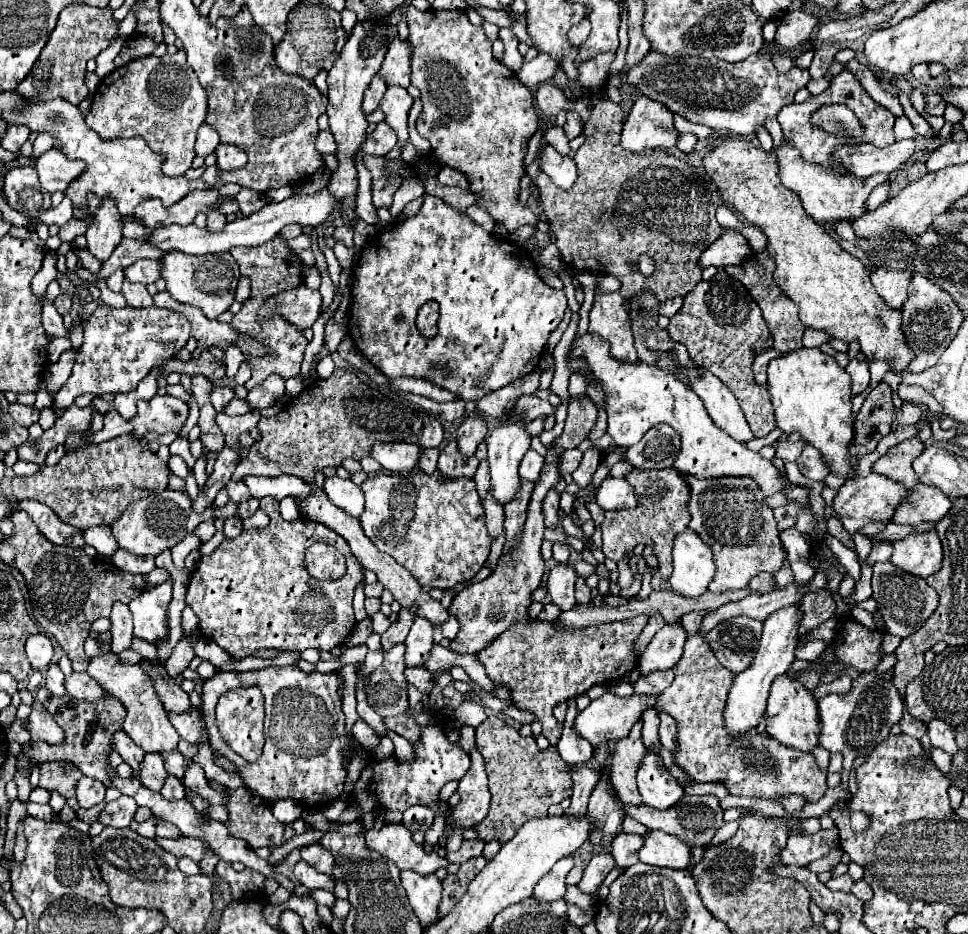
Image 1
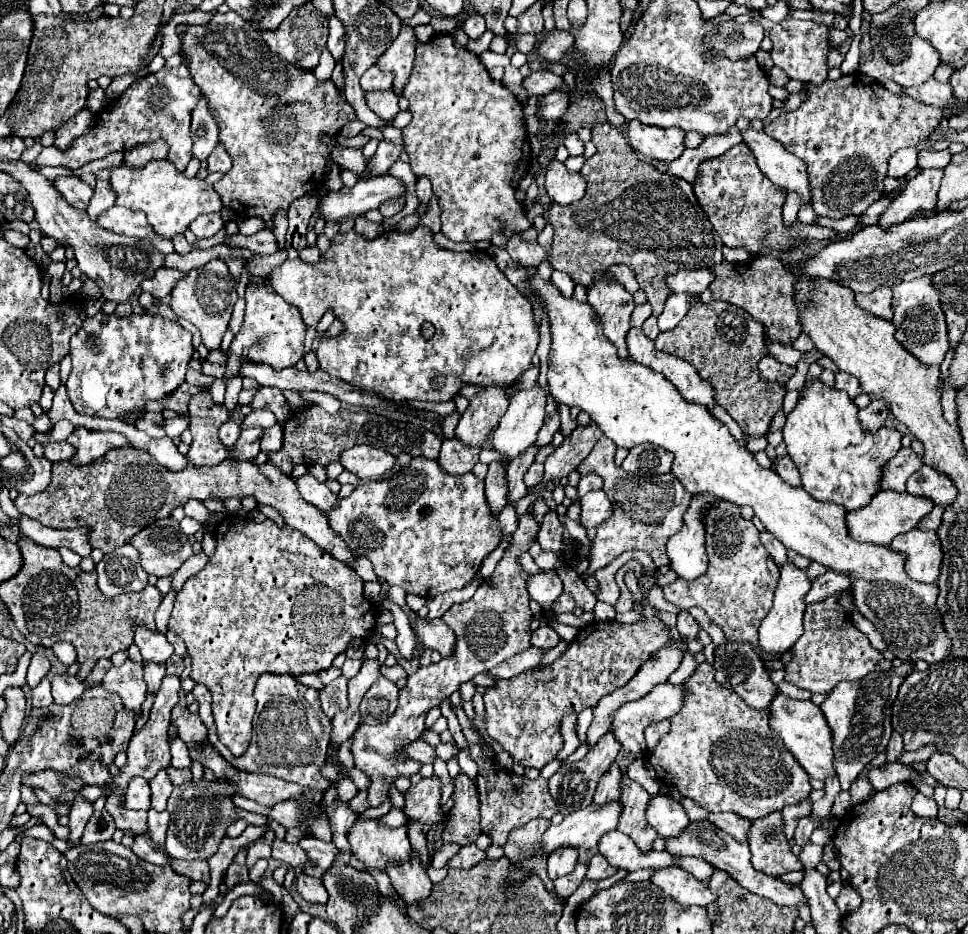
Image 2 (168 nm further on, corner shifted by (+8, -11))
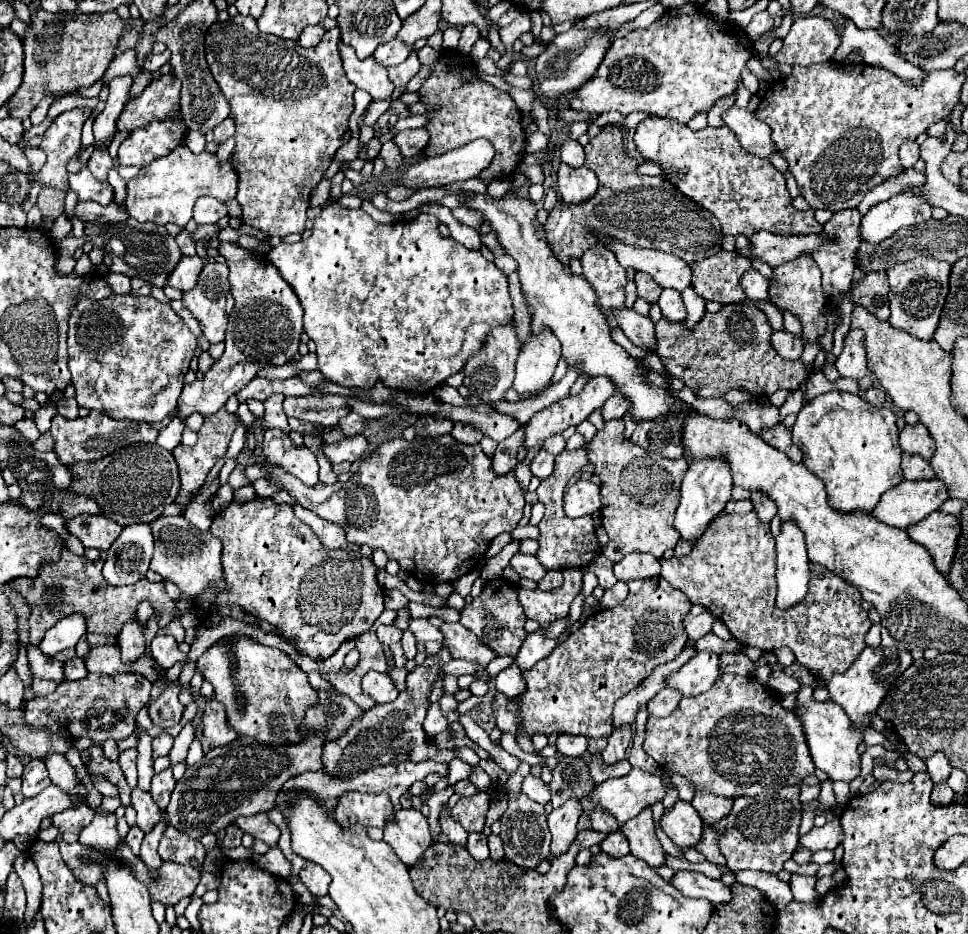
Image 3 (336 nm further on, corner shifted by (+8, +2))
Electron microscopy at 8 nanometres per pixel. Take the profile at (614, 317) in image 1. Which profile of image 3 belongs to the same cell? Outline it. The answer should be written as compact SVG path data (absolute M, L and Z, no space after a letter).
M592 247L580 257L584 277L594 287L598 299L596 305L604 309L604 315L608 317L608 325L616 327L616 317L612 315L612 309L624 307L624 287L626 287L626 271L616 261L614 253L606 247Z

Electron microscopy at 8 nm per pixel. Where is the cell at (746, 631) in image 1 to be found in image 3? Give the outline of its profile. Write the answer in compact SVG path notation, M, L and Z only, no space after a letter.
M776 671L768 681L768 687L778 695L786 695L786 693L796 693L796 689L800 689L800 681L782 671Z

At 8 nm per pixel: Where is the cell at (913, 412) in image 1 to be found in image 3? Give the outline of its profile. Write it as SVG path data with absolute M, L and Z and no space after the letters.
M830 391L808 401L796 417L792 441L804 453L802 463L824 481L828 503L842 513L872 511L880 497L902 479L896 417L886 407L874 407L852 393Z

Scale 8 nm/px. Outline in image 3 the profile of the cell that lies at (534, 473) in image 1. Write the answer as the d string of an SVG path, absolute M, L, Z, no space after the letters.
M544 449L538 451L538 455L534 457L530 469L532 469L532 475L538 477L538 479L550 477L552 471L554 471L554 455L550 455L550 453L544 451Z

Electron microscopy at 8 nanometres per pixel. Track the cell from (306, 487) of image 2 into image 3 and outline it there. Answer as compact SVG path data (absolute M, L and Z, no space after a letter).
M268 429L264 433L262 453L268 463L282 467L286 473L298 477L304 485L318 483L316 455L308 447L296 447L280 429Z

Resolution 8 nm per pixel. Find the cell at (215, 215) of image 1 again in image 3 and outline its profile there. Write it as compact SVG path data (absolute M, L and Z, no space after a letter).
M200 197L196 201L196 207L194 207L194 221L198 225L206 225L206 223L216 223L218 219L226 217L228 215L228 209L226 209L226 203L218 201L218 199L212 199L212 197Z

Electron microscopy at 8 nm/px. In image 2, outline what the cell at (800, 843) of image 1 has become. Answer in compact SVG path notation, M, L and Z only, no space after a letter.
M780 812L752 820L748 846L752 852L752 866L770 876L782 876L792 870L802 870L802 862L792 854L782 832Z

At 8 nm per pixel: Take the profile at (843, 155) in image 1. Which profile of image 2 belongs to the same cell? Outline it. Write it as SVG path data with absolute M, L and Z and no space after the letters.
M902 148L888 160L888 176L890 178L902 178L916 166L916 148Z

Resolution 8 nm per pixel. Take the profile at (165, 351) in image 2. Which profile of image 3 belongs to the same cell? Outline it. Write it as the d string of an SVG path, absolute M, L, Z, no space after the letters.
M80 295L68 323L70 373L80 407L150 423L162 421L176 409L196 337L168 303L138 295L114 295L102 301Z

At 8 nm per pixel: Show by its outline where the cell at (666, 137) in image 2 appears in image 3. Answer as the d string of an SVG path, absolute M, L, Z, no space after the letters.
M648 117L638 125L634 143L646 161L654 161L662 167L662 175L670 185L720 221L724 235L742 233L750 237L762 229L778 235L822 233L822 225L814 219L812 209L796 211L792 207L792 197L782 173L774 169L768 159L744 151L728 127L692 131L678 121Z

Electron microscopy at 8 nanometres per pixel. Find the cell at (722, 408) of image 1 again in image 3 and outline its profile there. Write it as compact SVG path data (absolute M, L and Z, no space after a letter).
M616 309L616 321L624 335L642 349L656 351L656 339L654 339L654 323L646 315L638 315L632 309Z

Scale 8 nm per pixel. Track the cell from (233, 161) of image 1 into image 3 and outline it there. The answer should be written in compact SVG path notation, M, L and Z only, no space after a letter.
M228 117L226 121L222 121L220 125L214 127L214 141L218 141L218 143L230 139L232 135L234 135L234 119L232 117Z

